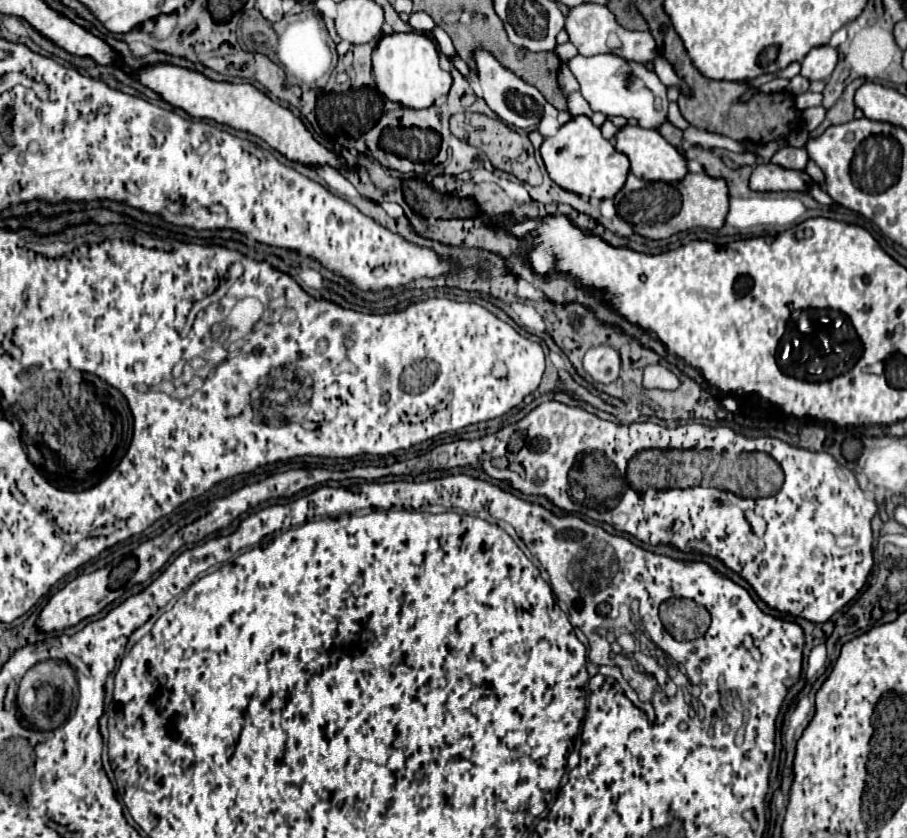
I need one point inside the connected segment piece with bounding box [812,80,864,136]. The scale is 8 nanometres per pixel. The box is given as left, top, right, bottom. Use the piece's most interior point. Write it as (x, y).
(844, 111)

